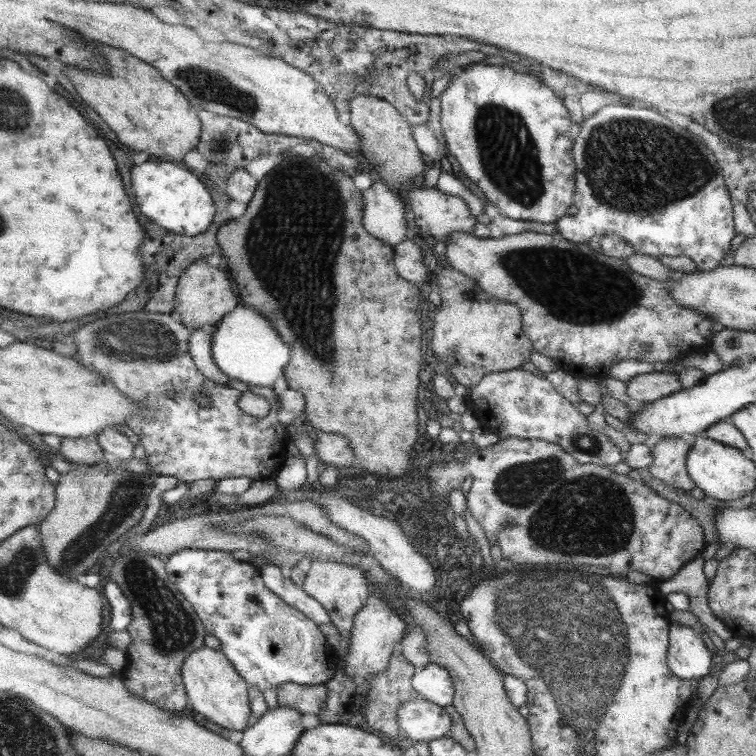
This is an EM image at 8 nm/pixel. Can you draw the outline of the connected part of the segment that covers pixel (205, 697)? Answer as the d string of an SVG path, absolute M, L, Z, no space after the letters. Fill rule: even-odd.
M206 645L186 657L181 674L190 702L190 711L229 731L244 731L252 721L252 703L249 701L249 685L238 673L230 659L220 650Z

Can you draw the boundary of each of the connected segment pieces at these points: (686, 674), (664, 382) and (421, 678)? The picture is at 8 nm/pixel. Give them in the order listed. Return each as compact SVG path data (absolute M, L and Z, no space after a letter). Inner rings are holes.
M670 622L669 668L685 680L700 680L710 672L712 654L692 628Z
M654 371L631 378L626 386L626 395L636 404L642 404L670 397L682 389L679 374Z
M431 662L424 668L418 668L411 682L419 696L430 702L443 707L453 704L456 687L452 675L445 667Z

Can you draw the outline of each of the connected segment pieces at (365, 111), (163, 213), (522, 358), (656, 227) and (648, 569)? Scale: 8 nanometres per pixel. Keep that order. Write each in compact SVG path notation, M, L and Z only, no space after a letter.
M365 93L350 100L348 108L351 114L350 126L361 136L363 164L376 169L382 181L396 192L399 192L402 186L408 185L410 180L420 180L418 176L426 168L424 160L412 138L412 125L404 120L397 107L385 99Z
M144 162L142 166L132 168L132 184L142 212L152 218L152 222L174 234L196 236L205 233L213 224L216 213L213 192L186 168L180 168L170 162Z
M450 268L441 269L436 273L435 284L440 288L442 302L439 306L440 311L434 316L431 347L436 356L447 364L448 373L455 384L461 384L466 388L477 386L482 381L482 377L491 372L518 369L530 360L530 354L535 350L529 335L524 332L521 310L516 304L492 298L472 278Z
M605 104L583 119L575 141L578 142L578 146L574 146L574 158L578 158L578 202L574 202L574 206L578 211L557 221L564 238L586 244L594 236L618 234L634 248L635 254L658 260L662 256L686 256L696 263L698 271L717 269L728 254L730 240L736 232L722 170L706 144L654 110L624 104Z
M516 436L499 439L496 444L478 449L472 456L464 460L464 468L473 478L470 491L467 494L467 506L470 509L470 514L484 529L490 544L498 544L500 546L503 558L509 560L510 566L560 566L558 562L574 562L574 564L588 564L589 570L587 565L576 567L582 573L587 570L590 573L606 576L609 575L610 570L610 575L623 577L629 570L638 570L648 574L648 576L652 576L654 579L665 581L672 578L684 565L689 564L690 561L701 556L702 552L704 552L706 539L703 529L698 519L690 511L687 511L685 507L678 503L670 502L669 499L659 495L653 487L646 485L644 482L632 479L628 475L618 474L609 467L579 463L569 451L554 443L538 439L516 438Z

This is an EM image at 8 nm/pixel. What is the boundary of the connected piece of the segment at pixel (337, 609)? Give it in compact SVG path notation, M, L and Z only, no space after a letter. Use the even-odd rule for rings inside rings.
M316 558L310 560L309 563L309 570L302 587L308 595L315 598L328 611L331 623L336 626L343 638L343 645L347 645L350 642L356 614L365 608L366 598L368 598L370 584L368 584L365 570L358 566L334 564L332 561L317 560Z

